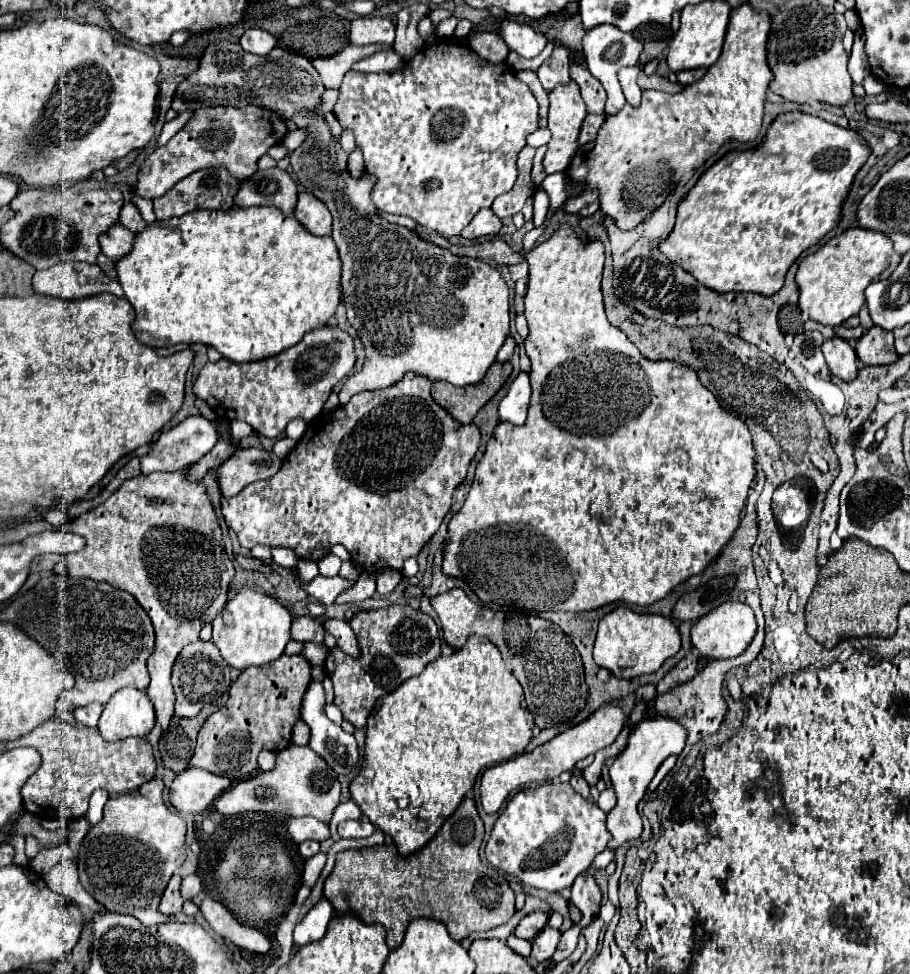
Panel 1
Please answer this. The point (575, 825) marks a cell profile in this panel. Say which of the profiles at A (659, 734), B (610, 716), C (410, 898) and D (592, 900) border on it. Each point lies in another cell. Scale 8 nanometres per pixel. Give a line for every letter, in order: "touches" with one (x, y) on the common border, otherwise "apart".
A: touches (608, 829)
B: touches (522, 788)
C: touches (497, 870)
D: touches (577, 877)

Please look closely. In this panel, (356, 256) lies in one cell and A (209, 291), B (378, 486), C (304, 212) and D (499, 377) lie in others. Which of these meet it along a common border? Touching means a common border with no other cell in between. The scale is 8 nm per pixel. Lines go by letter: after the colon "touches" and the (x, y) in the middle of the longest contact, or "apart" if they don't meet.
A: touches (340, 263)
B: touches (388, 386)
C: touches (322, 203)
D: touches (465, 385)

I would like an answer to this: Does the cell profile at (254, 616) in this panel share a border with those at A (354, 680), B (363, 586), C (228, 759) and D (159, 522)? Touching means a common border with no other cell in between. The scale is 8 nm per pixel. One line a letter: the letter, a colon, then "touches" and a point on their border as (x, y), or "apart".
A: apart
B: apart
C: touches (264, 664)
D: touches (221, 609)

